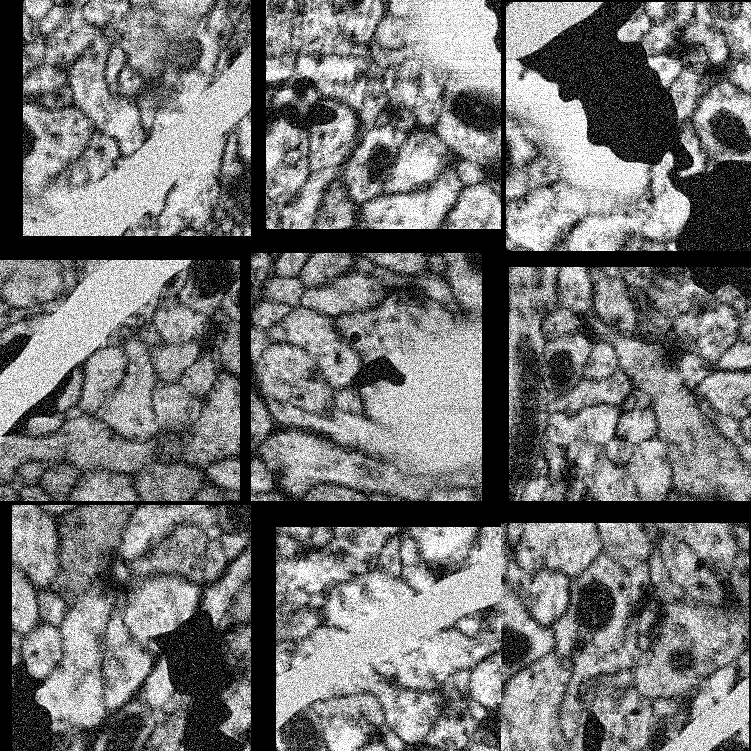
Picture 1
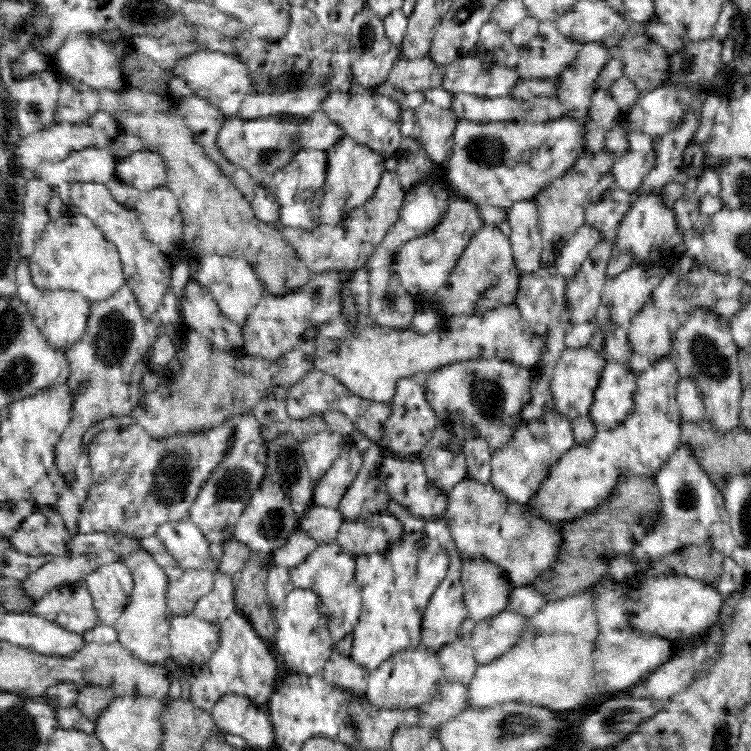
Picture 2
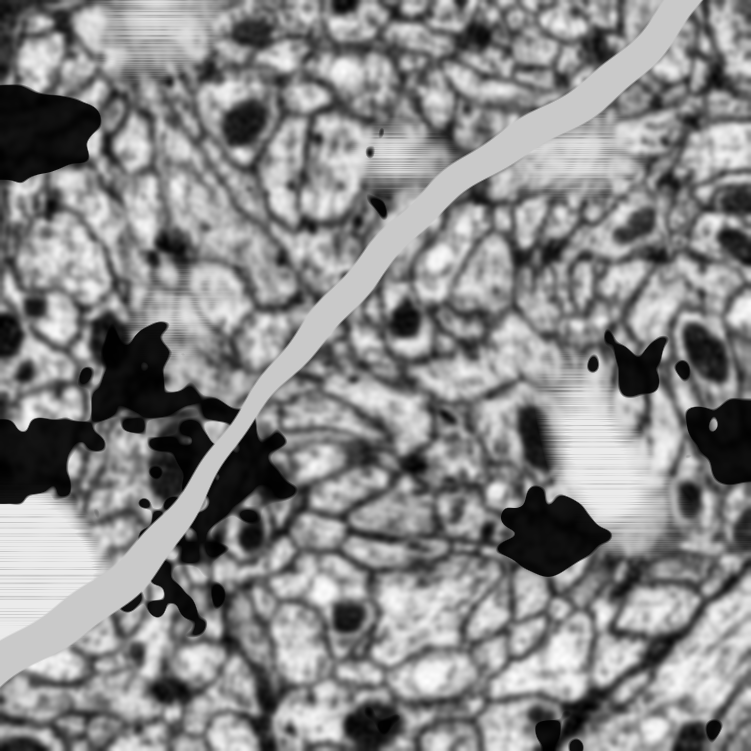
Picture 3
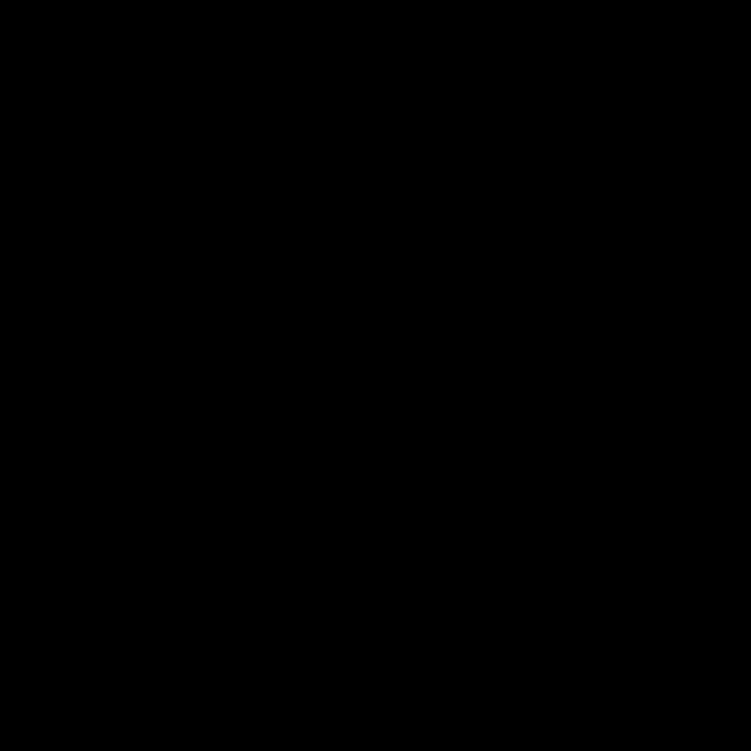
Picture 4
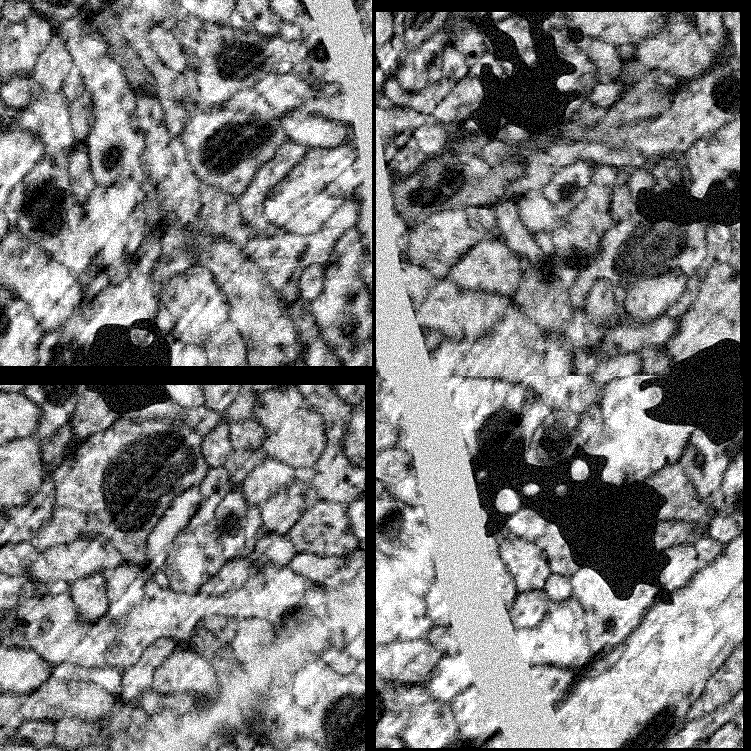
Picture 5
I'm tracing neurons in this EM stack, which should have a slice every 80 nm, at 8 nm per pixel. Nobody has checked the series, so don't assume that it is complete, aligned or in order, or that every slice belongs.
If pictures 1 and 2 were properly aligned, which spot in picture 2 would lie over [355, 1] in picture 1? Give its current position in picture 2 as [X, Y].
[368, 43]

